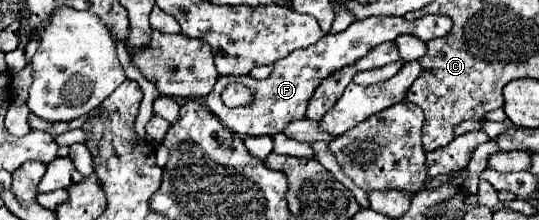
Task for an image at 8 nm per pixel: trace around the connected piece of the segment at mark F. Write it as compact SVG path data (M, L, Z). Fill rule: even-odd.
M376 16L376 18L366 18L362 22L352 22L344 32L324 34L320 38L320 42L316 42L308 48L296 50L296 52L288 54L286 58L282 58L280 62L276 62L272 74L266 80L258 82L258 80L252 80L250 76L220 76L216 86L212 88L212 94L208 94L208 98L202 98L202 102L234 134L240 134L240 136L264 136L264 134L274 136L276 132L282 132L288 122L304 118L306 104L308 104L310 96L314 94L316 86L326 76L330 76L332 72L340 70L342 66L352 64L358 58L366 56L374 46L378 46L382 42L388 42L388 40L394 40L400 34L414 34L420 40L426 42L426 40L440 38L440 36L448 34L450 28L452 28L452 20L446 18L446 16L424 16L424 18L414 20L414 22L408 22L400 16ZM230 82L238 82L242 86L248 86L256 94L256 102L252 102L252 106L240 106L240 108L224 106L220 94Z

